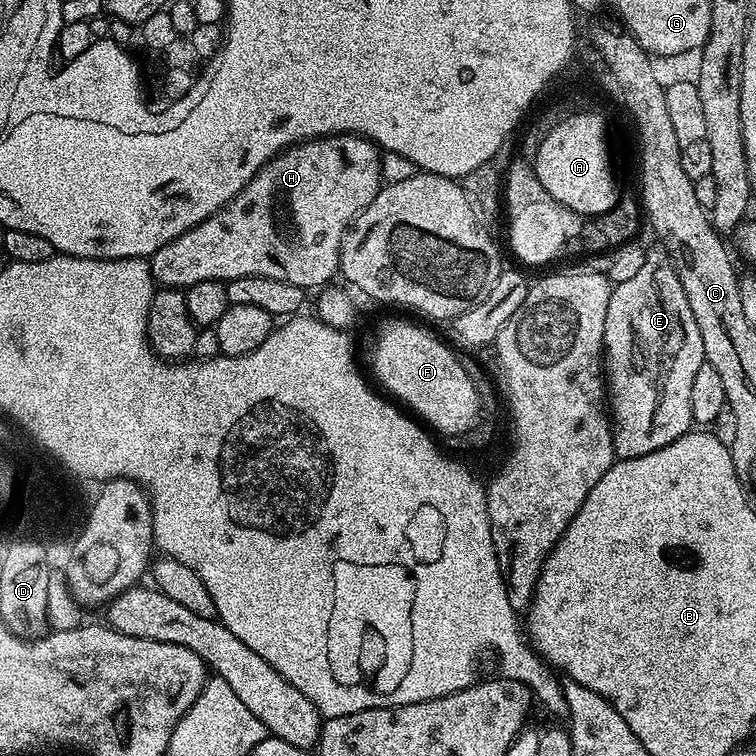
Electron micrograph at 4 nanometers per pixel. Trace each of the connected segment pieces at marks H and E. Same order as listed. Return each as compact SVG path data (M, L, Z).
M320 136L316 140L301 140L268 160L252 181L225 208L219 208L198 226L174 238L150 258L152 278L157 285L187 290L194 282L210 282L234 278L282 278L305 290L327 285L340 266L340 244L352 221L382 187L380 173L382 152L364 136Z
M662 246L649 247L646 250L646 262L638 270L636 277L631 277L629 281L622 282L613 287L610 303L606 310L606 326L603 327L604 334L604 368L608 383L608 400L610 403L610 418L612 421L612 448L613 455L619 460L626 458L641 457L643 454L653 453L654 450L661 449L662 446L669 445L670 442L691 431L693 427L693 415L690 409L691 385L694 377L698 374L698 367L704 364L704 347L702 346L702 334L698 329L698 324L694 319L694 312L690 308L690 302L686 299L686 292L682 289L681 279L678 278L677 270L673 265L669 254Z

